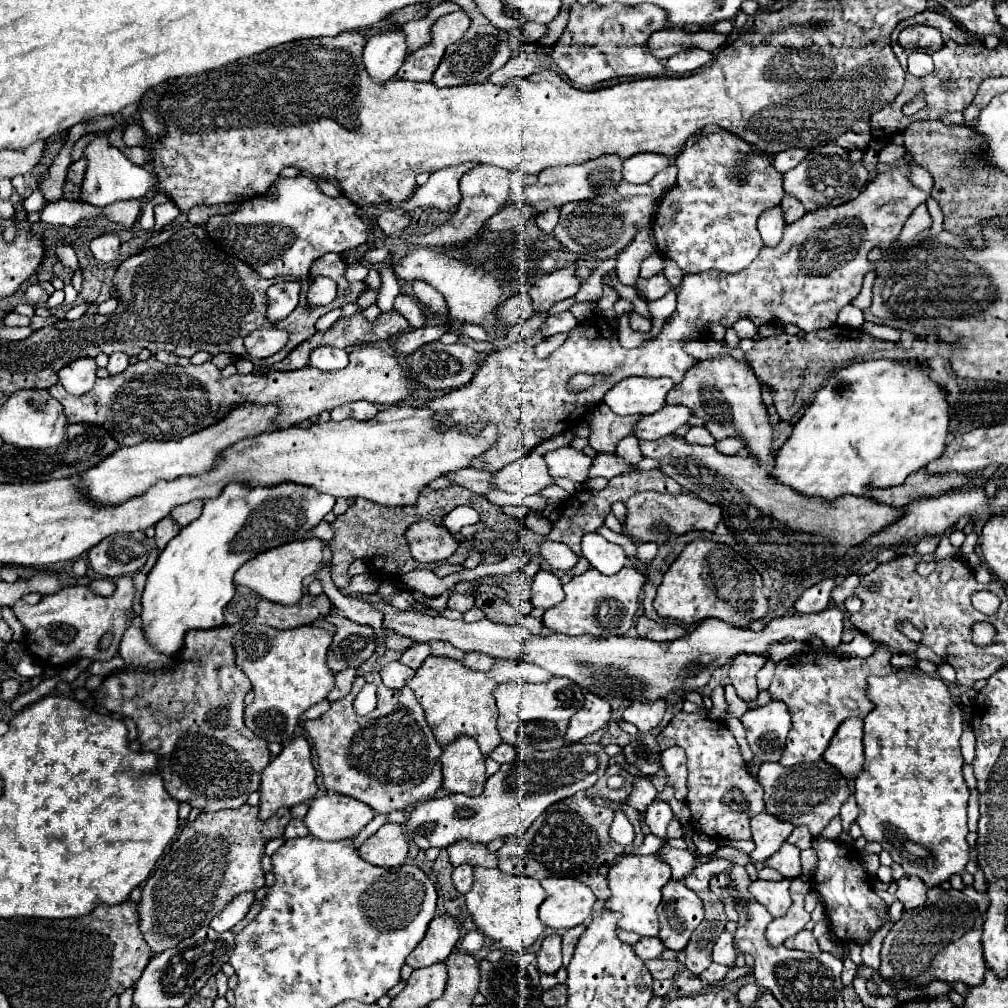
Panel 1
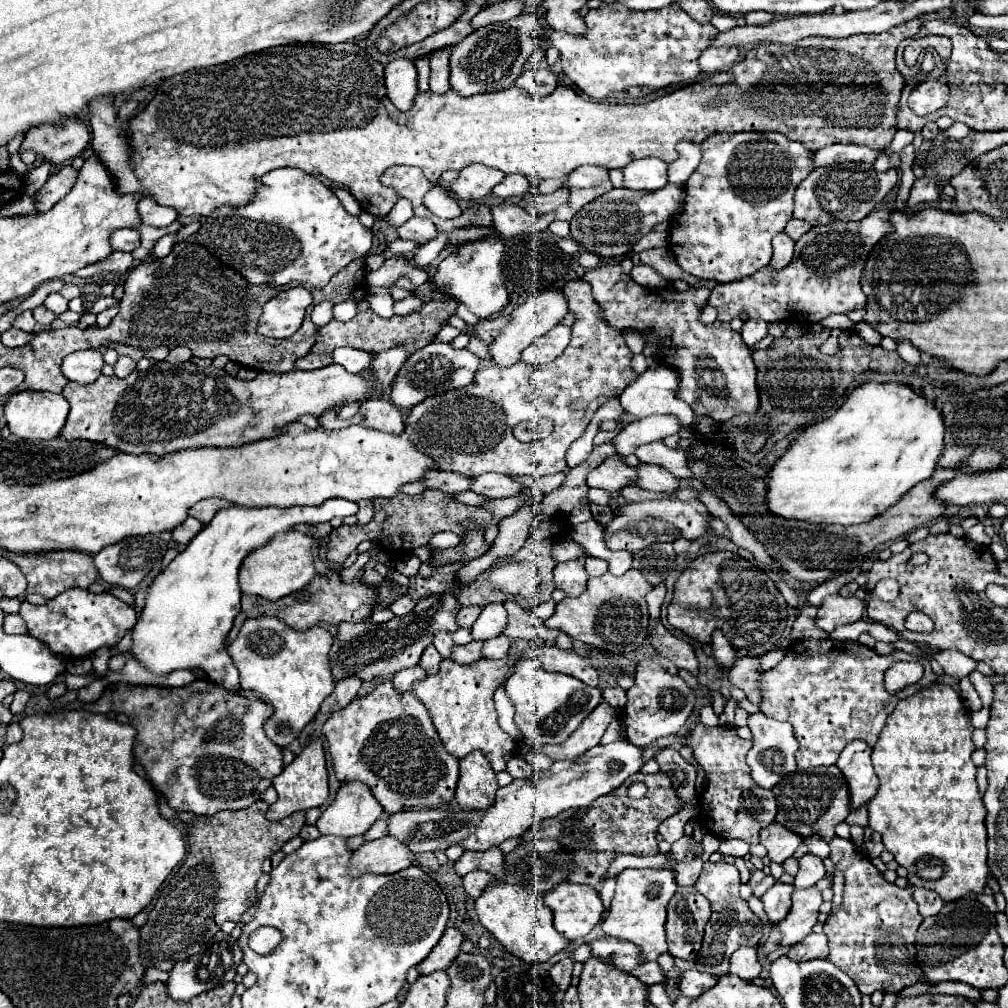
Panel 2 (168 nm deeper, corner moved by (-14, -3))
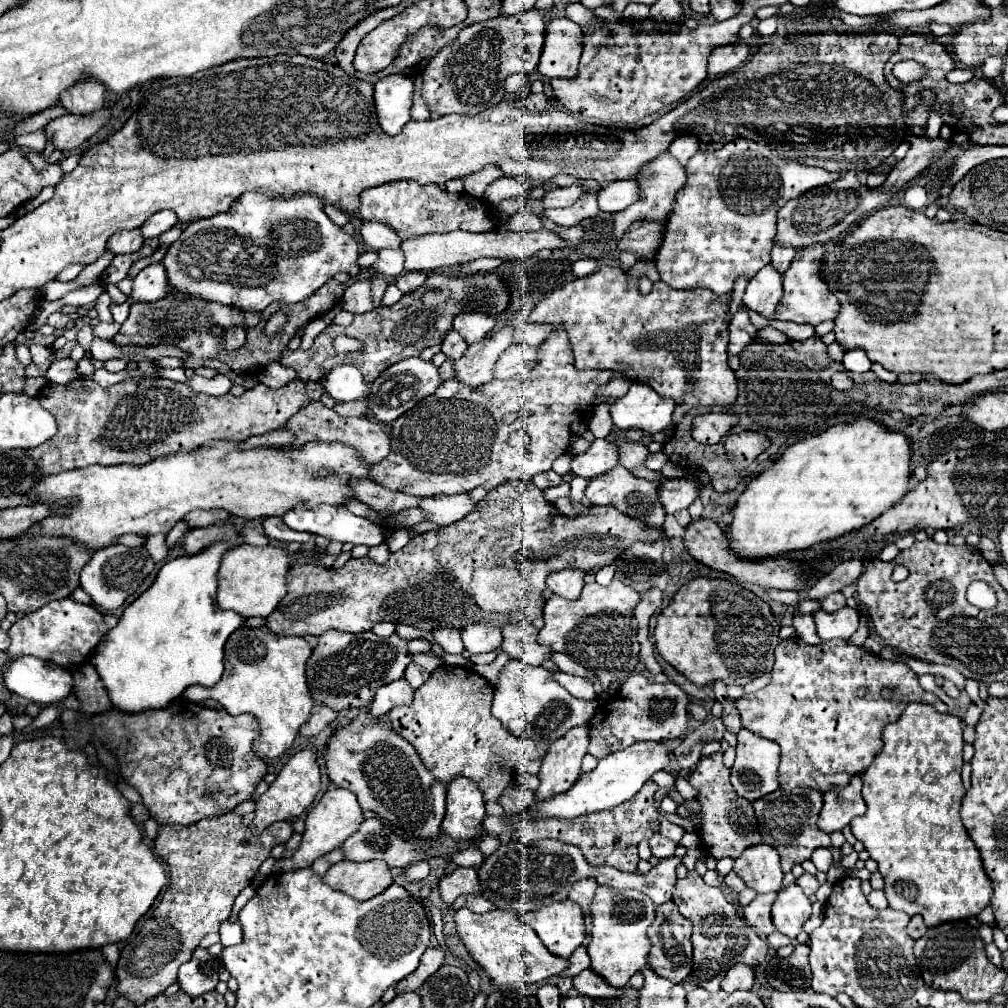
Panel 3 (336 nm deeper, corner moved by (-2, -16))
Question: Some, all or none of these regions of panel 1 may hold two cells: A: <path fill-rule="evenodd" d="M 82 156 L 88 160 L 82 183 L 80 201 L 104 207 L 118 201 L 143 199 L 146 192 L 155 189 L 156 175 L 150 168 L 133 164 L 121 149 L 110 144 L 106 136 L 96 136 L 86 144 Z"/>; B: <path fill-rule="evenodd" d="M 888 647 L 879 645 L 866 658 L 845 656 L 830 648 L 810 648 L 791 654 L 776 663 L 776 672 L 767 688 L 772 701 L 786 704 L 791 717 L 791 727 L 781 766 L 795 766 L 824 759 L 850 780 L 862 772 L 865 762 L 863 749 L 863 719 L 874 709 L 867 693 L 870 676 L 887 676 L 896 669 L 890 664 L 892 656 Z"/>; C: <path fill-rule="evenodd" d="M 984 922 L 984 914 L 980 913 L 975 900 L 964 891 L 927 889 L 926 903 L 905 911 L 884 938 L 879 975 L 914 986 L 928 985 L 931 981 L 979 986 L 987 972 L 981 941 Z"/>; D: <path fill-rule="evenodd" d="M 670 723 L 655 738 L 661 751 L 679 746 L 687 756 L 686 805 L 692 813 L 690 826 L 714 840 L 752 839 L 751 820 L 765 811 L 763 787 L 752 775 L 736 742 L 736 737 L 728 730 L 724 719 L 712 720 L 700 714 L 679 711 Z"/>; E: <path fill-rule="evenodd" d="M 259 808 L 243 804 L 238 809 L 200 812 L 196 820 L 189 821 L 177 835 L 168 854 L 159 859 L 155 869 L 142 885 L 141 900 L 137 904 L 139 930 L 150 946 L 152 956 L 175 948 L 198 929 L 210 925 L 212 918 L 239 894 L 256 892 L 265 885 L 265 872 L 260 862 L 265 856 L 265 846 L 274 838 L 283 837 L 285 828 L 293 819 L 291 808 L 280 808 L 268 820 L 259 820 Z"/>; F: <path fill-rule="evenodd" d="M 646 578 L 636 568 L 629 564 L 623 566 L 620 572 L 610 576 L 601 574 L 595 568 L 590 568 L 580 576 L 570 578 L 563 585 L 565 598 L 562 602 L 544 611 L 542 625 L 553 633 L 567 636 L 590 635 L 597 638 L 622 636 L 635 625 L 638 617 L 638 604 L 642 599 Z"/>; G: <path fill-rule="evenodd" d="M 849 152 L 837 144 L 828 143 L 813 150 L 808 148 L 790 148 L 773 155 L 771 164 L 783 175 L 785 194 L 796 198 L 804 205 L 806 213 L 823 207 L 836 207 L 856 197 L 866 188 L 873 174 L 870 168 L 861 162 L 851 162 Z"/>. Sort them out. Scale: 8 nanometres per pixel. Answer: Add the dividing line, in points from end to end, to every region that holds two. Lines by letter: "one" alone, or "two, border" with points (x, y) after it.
A: one
B: two, border (862, 719), (857, 716), (847, 718), (829, 740), (829, 743), (821, 753), (821, 758)
C: one
D: one
E: one
F: one
G: two, border (811, 150), (794, 167), (782, 174)

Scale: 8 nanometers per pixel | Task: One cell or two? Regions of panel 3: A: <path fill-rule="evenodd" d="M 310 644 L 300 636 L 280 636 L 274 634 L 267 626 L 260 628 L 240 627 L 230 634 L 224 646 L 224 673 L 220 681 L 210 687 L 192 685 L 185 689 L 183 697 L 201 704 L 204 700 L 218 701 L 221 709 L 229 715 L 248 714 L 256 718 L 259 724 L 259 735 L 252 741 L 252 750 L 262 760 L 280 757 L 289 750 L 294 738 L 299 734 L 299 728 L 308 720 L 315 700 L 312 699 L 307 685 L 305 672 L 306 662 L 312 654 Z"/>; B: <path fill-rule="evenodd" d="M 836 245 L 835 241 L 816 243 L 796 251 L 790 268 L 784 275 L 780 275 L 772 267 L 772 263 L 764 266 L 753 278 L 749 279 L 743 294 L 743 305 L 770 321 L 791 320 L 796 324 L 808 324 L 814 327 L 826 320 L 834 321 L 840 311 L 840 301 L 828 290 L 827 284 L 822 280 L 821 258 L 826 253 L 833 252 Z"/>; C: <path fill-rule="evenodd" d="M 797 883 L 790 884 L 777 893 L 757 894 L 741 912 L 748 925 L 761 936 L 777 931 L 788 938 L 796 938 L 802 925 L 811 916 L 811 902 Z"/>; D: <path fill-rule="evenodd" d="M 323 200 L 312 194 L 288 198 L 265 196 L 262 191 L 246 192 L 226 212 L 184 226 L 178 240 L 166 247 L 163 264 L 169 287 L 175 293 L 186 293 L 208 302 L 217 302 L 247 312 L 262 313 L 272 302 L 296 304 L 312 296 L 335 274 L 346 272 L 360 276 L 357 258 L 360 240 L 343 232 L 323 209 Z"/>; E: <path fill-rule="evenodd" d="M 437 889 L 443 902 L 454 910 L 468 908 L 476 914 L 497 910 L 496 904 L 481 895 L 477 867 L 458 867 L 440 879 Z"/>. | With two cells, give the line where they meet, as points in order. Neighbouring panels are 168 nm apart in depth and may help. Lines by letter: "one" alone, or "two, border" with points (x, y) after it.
A: one
B: two, border (782, 275), (783, 293), (776, 309), (777, 318)
C: two, border (777, 893), (770, 907), (772, 923), (776, 930)
D: one
E: two, border (480, 895), (472, 893), (461, 894), (452, 905)

